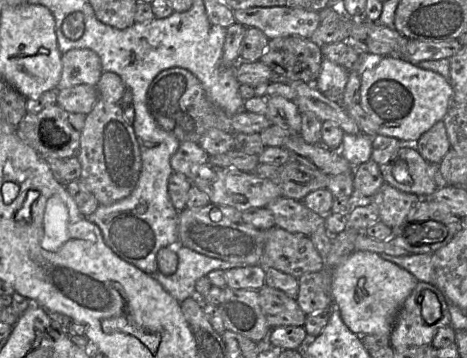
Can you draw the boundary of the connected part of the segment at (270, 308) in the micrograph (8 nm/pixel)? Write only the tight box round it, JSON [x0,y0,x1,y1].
[258,284,306,329]

